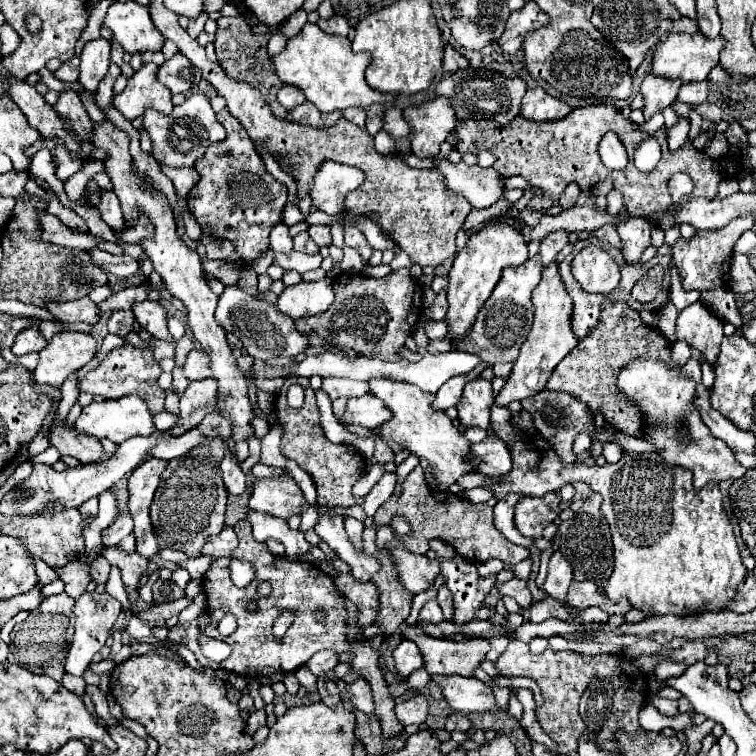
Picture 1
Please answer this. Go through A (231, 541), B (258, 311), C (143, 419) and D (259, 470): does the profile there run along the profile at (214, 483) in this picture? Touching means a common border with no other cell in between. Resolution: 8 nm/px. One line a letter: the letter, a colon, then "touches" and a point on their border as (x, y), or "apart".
A: touches (209, 538)
B: apart
C: apart
D: apart

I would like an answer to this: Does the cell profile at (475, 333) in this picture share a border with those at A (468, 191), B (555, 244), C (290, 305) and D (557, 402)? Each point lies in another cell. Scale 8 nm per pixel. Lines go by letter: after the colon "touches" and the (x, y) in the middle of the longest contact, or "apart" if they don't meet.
A: apart
B: touches (540, 260)
C: apart
D: apart

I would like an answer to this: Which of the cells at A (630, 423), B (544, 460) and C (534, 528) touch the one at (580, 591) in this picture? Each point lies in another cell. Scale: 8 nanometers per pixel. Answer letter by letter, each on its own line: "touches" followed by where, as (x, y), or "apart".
A: apart
B: touches (619, 600)
C: apart

